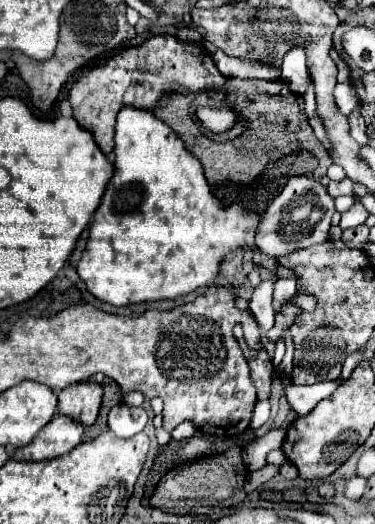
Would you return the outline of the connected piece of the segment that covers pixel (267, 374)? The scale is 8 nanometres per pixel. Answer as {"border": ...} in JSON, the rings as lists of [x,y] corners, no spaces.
{"border":[[[240,324],[234,328],[234,336],[236,336],[240,348],[244,350],[244,356],[250,358],[250,370],[252,370],[254,386],[256,386],[256,390],[258,390],[258,400],[268,400],[268,398],[270,398],[270,388],[272,388],[272,374],[274,374],[274,364],[272,364],[272,360],[268,358],[266,350],[252,352],[252,350],[246,346],[244,336],[242,336],[242,326],[240,326]]]}

